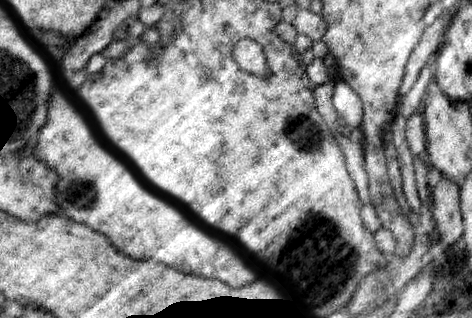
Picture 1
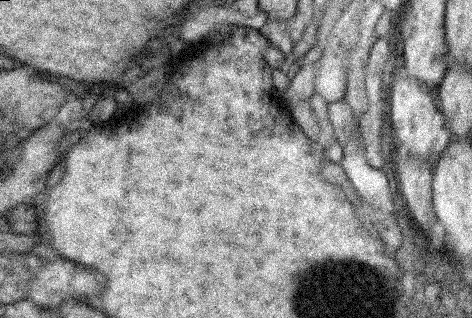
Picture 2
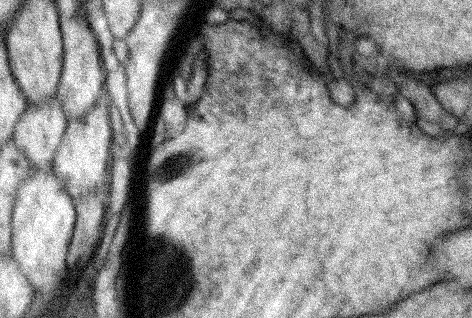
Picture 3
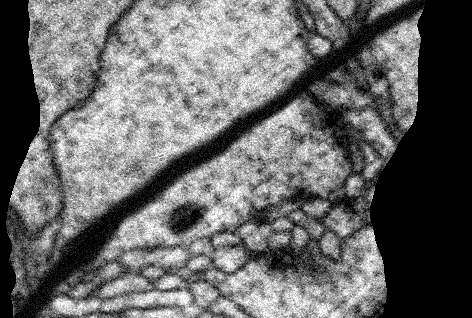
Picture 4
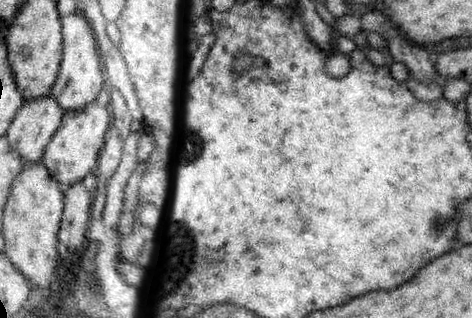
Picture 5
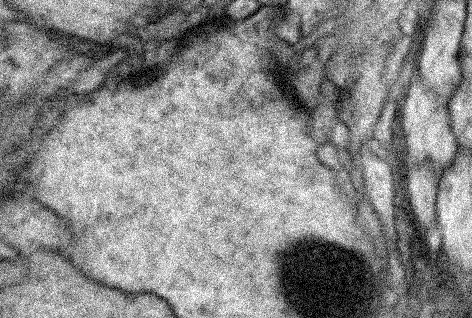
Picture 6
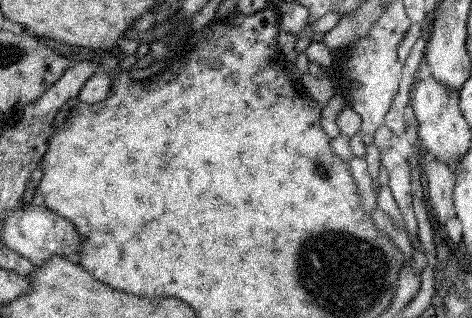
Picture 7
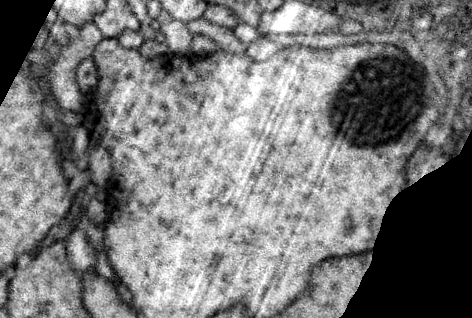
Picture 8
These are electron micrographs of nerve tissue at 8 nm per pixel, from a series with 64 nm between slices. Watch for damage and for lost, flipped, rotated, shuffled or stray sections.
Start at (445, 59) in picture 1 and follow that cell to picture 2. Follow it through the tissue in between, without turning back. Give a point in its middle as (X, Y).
(426, 51)

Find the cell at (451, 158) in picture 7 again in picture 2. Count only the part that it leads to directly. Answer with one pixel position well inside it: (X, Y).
(416, 111)

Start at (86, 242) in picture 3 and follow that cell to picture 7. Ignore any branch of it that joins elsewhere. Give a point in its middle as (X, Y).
(439, 179)

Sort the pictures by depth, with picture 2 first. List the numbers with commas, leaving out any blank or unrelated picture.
2, 8, 6, 7, 4, 3, 5, 1

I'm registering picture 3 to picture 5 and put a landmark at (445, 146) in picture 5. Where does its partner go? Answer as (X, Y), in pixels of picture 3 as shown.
(442, 178)

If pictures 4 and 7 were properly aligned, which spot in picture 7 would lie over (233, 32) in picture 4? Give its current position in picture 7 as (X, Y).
(90, 173)

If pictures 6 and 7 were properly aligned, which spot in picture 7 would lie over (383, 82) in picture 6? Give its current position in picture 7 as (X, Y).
(394, 71)

